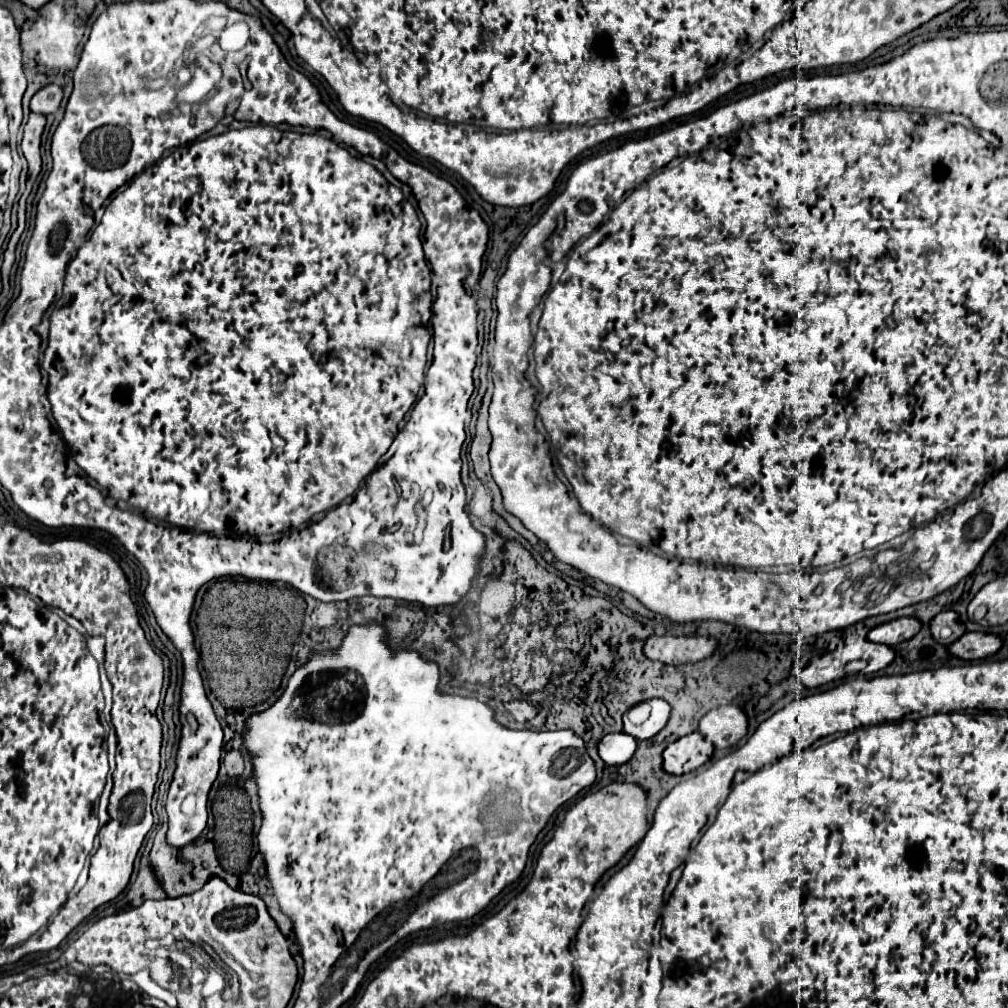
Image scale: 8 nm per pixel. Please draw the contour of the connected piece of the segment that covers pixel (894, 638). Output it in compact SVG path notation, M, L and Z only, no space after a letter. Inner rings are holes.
M900 617L900 619L894 619L890 623L882 623L882 625L874 627L868 633L868 639L876 641L876 643L898 645L902 641L912 639L920 631L920 627L922 627L922 623L916 617Z

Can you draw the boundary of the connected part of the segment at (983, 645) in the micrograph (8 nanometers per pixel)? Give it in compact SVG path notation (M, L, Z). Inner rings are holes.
M976 631L976 633L964 633L958 641L954 641L950 645L950 653L966 661L978 661L994 655L1000 647L1002 647L1002 637L994 633Z

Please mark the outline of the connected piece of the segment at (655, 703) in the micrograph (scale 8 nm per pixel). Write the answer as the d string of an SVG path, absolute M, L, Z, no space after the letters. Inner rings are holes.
M660 697L648 699L646 702L635 705L623 715L622 731L640 741L650 739L660 729L664 729L670 713L672 713L672 705L668 701Z

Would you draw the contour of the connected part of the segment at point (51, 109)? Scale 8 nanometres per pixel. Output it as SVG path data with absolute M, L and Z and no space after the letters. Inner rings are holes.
M46 85L32 97L30 109L40 115L52 115L58 111L60 103L62 103L62 87Z

